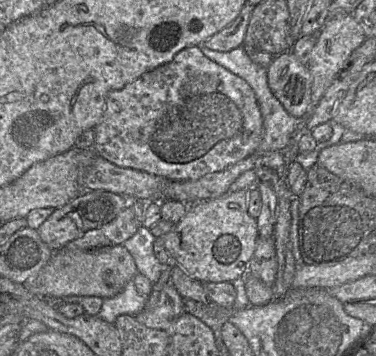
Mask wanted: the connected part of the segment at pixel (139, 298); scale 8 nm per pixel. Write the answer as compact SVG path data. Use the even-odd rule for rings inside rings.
M133 280L129 281L124 289L116 296L103 298L103 304L98 316L114 324L118 316L127 314L136 316L142 312L147 304L148 297L138 292Z

